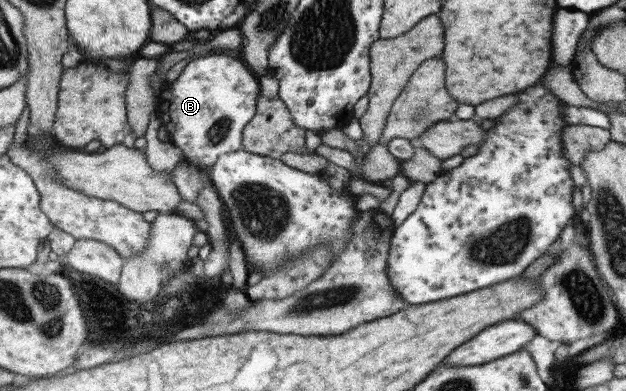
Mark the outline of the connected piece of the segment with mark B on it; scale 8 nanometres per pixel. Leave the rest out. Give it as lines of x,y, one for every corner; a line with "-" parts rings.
214,53
194,58
183,67
175,82
162,87
156,100
157,116
166,129
170,143
181,150
184,161
189,165
207,171
218,155
241,149
243,126
253,117
260,93
259,85
253,77
254,74
247,70
245,63
223,53

